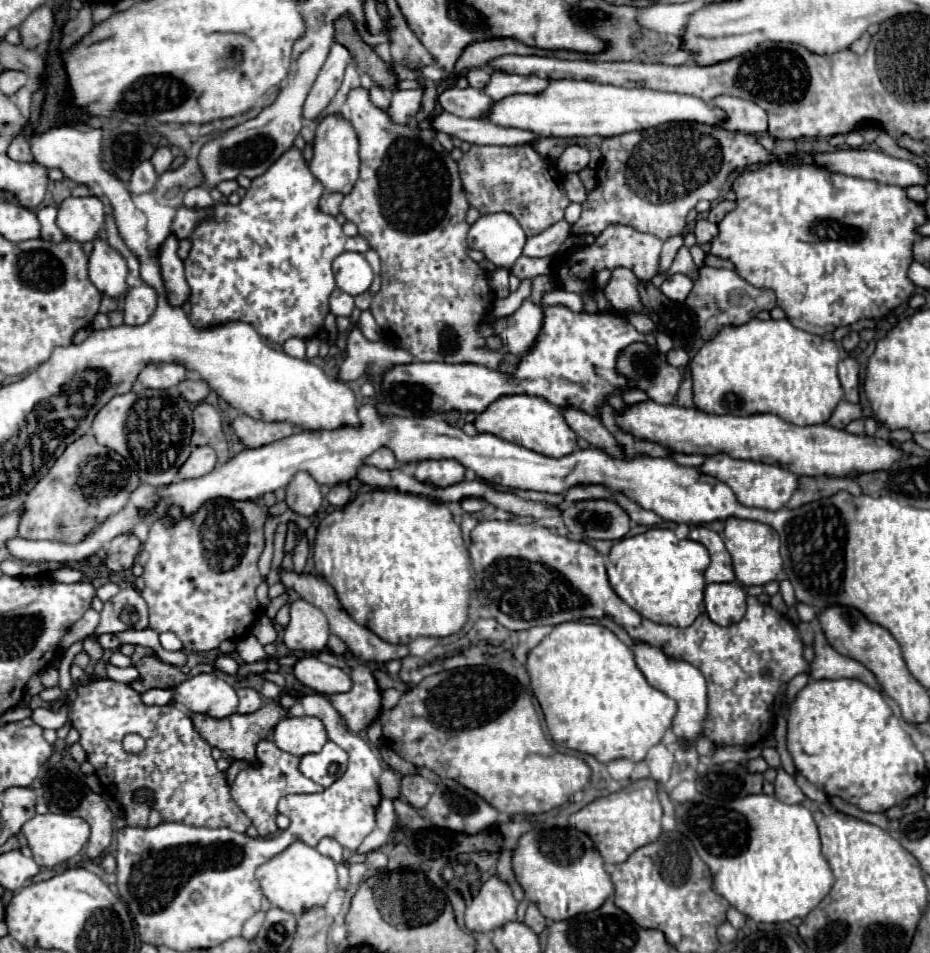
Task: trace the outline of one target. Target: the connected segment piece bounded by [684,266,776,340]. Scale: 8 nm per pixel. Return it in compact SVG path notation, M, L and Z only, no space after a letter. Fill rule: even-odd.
M698 266L696 280L692 286L692 292L684 300L692 312L698 316L700 324L700 336L702 340L712 340L716 332L720 332L724 326L740 326L748 320L754 320L758 312L772 310L776 306L776 296L772 290L760 290L742 280L734 270L724 268L710 268L710 266Z

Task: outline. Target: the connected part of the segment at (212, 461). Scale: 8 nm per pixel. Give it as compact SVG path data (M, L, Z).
M200 446L200 448L194 448L190 458L180 466L178 476L184 480L200 478L212 472L214 466L216 466L216 452L210 446Z

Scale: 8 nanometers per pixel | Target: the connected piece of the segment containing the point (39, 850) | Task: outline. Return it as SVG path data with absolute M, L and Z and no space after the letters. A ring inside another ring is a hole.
M36 814L32 820L28 820L22 828L22 834L28 840L28 846L34 854L34 860L38 866L46 866L46 868L54 868L62 862L66 862L68 858L76 856L82 846L88 842L90 836L90 828L86 824L86 820L80 820L76 816L64 816L64 814Z

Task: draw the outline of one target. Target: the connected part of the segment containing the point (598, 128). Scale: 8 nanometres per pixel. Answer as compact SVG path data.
M550 80L548 88L540 92L540 96L506 96L504 100L492 102L492 116L484 116L484 120L492 120L492 124L504 124L504 128L524 128L536 132L540 138L574 138L574 136L620 136L636 130L646 130L664 122L702 122L702 124L720 124L726 114L720 108L712 108L712 104L686 94L668 94L656 92L648 88L616 88L610 84L598 84L588 80Z

